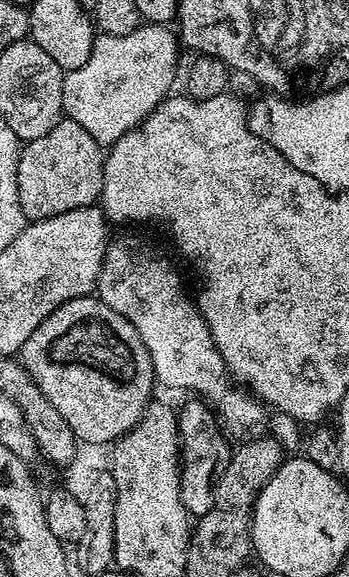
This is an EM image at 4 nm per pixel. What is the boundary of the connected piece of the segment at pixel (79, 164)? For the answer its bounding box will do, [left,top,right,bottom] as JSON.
[17,119,104,222]

